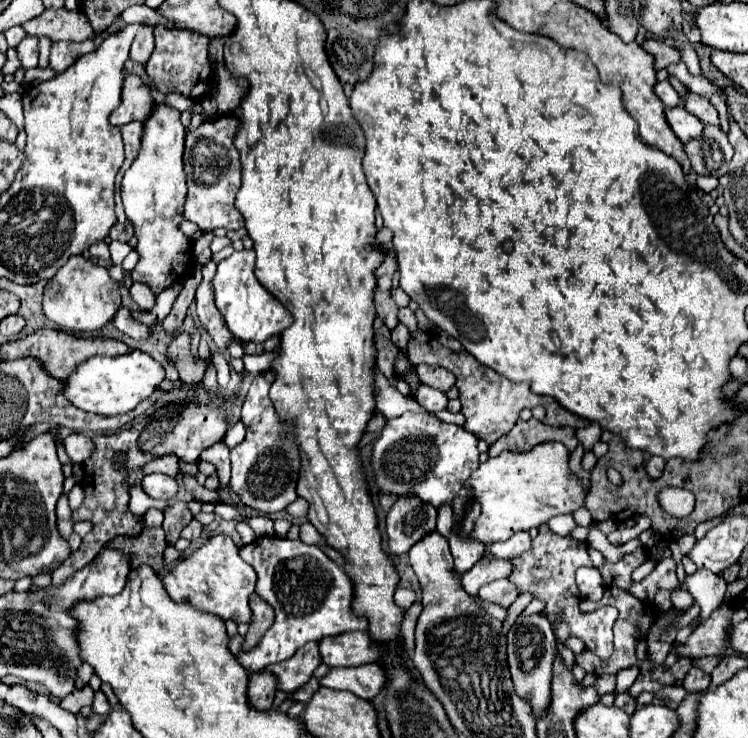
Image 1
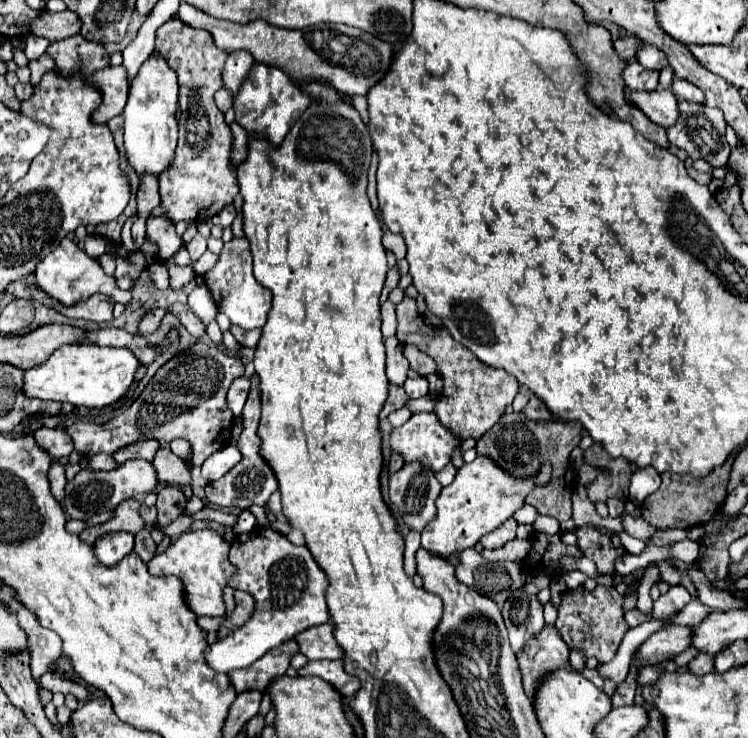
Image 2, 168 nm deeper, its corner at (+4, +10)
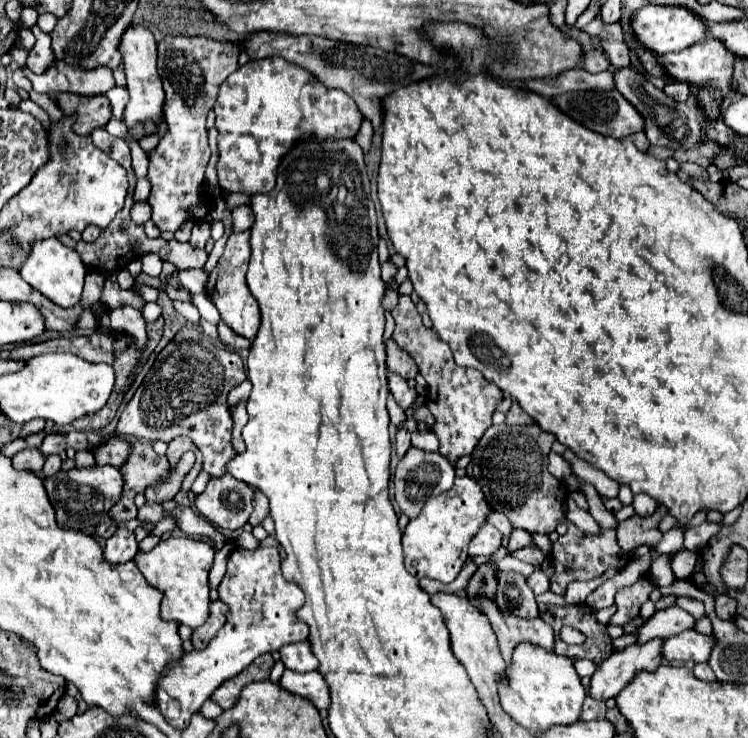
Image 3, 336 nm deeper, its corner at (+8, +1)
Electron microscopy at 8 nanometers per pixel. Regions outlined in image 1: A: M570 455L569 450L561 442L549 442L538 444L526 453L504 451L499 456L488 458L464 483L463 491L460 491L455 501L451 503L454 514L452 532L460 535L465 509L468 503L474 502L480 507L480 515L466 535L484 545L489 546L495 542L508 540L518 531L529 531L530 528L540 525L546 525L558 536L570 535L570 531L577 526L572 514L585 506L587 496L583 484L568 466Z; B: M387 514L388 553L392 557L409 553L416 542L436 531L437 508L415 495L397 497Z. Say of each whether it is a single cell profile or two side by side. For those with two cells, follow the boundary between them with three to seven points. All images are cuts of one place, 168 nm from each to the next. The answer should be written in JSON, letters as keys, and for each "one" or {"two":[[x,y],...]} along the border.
{"A":{"two":[[571,515],[556,514],[544,524]]},"B":"one"}

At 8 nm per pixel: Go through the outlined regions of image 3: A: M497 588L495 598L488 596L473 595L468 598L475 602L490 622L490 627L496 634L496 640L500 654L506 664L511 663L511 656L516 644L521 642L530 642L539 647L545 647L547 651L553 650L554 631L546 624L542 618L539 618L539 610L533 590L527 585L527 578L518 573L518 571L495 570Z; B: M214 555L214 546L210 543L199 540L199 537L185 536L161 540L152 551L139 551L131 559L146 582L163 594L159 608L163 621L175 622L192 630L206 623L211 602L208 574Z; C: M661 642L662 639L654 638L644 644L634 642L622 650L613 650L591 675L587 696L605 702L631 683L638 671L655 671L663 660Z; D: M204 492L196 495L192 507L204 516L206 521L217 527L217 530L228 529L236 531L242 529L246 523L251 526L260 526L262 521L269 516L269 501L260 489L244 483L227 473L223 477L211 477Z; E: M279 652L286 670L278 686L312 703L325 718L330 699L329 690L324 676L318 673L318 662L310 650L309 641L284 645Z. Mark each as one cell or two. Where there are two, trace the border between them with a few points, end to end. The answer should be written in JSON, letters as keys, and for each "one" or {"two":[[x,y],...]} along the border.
{"A":{"two":[[495,599],[497,606],[502,610],[524,618],[538,618]]},"B":"one","C":"one","D":{"two":[[253,488],[252,511],[247,519],[249,522]]},"E":{"two":[[286,670],[298,672],[316,670]]}}

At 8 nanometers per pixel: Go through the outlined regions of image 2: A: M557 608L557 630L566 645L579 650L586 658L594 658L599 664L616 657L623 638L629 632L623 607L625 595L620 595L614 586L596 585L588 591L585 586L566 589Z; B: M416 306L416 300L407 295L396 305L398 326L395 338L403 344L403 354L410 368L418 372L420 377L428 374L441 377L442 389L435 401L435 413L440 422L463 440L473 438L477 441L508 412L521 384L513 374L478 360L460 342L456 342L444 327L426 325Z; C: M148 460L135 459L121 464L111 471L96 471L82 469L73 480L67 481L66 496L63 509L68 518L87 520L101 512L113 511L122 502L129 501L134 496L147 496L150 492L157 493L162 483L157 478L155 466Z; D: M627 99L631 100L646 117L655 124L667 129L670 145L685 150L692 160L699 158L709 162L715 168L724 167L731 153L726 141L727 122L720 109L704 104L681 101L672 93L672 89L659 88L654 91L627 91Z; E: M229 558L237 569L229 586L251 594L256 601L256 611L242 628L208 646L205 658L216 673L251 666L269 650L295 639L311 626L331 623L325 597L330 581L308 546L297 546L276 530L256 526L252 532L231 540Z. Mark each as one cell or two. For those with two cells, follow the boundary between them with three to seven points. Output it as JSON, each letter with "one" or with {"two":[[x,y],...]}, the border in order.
{"A":"one","B":{"two":[[403,345],[415,345],[426,353],[436,364],[437,373]]},"C":"one","D":{"two":[[680,100],[678,102],[679,118],[667,129]]},"E":"one"}

